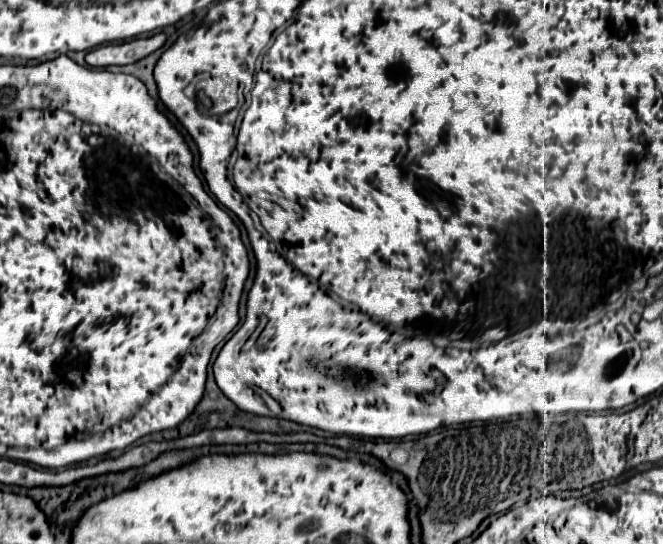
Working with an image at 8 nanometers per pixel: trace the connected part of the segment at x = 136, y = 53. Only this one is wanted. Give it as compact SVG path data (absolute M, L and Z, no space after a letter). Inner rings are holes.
M156 33L150 37L138 37L126 43L102 45L86 53L86 63L92 67L108 67L108 65L128 65L144 59L146 55L160 49L166 41L164 33Z

